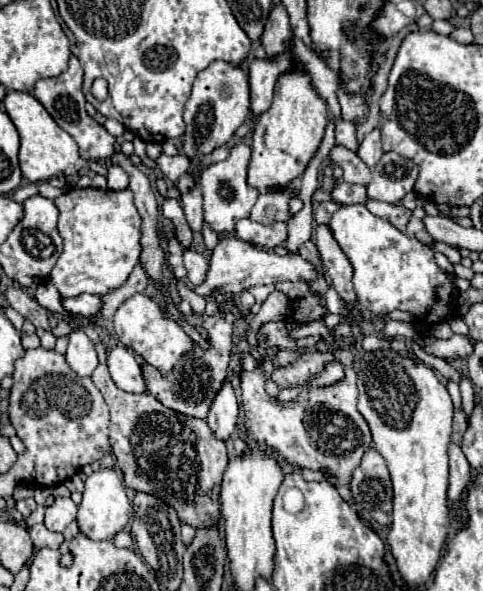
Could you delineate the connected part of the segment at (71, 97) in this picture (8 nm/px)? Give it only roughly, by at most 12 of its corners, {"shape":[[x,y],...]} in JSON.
{"shape":[[70,57],[32,93],[80,147],[106,163],[116,139],[84,109],[82,65]]}

